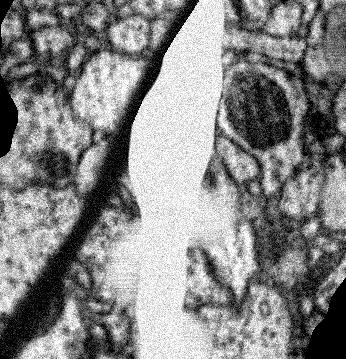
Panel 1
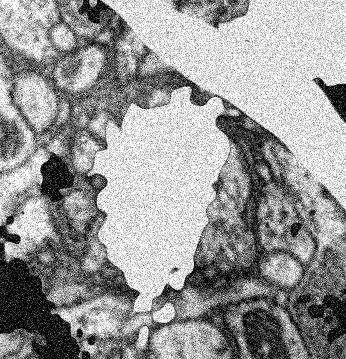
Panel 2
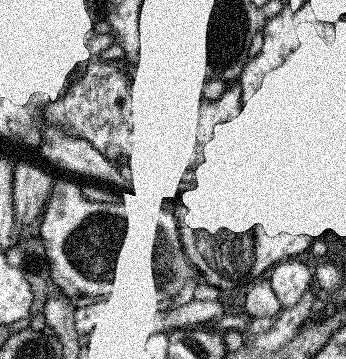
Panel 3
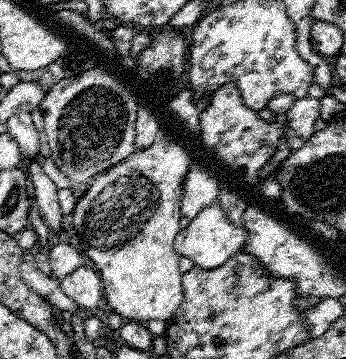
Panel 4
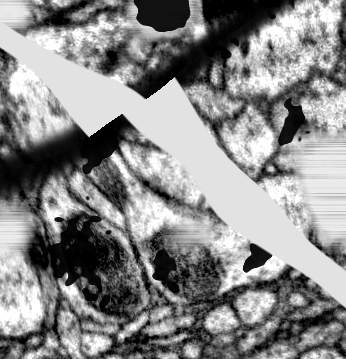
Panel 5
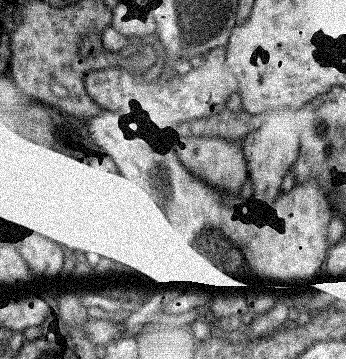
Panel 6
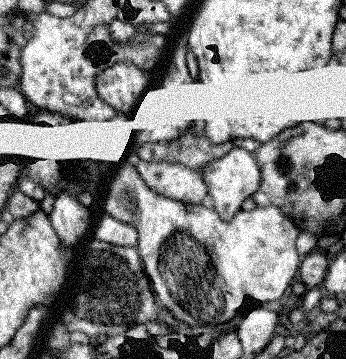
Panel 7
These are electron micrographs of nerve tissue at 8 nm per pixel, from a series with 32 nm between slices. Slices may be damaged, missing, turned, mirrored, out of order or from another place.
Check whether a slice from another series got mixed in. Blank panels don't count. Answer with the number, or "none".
2

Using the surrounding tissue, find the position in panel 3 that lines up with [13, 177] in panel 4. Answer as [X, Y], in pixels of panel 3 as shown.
[176, 342]

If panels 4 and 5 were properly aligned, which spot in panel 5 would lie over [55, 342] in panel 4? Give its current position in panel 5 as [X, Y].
[310, 344]

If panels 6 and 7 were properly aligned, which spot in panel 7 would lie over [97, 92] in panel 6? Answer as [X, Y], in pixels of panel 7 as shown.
[108, 92]

